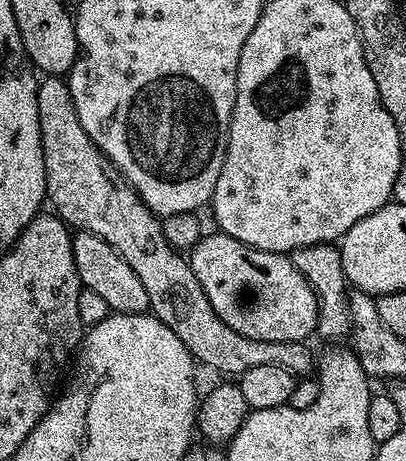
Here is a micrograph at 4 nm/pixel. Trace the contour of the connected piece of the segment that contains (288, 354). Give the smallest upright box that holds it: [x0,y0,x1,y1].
[36,76,314,378]

